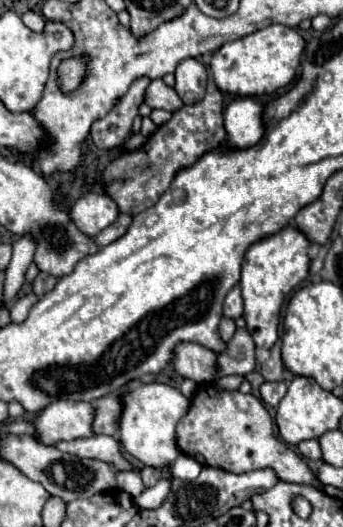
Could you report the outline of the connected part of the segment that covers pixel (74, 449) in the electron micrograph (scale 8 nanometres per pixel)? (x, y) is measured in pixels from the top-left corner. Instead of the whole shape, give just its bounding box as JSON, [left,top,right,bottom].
[57,435,137,471]

